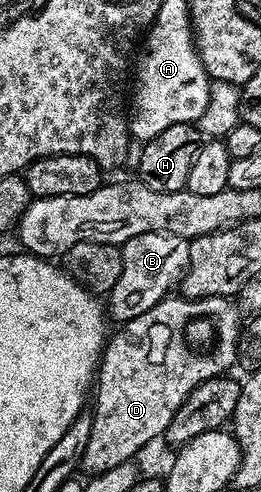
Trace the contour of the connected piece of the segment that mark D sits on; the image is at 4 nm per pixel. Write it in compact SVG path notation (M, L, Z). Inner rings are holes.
M168 296L163 298L153 308L149 308L149 312L141 312L141 316L137 316L137 320L129 320L122 323L118 327L119 331L112 333L108 337L104 348L103 356L99 360L99 369L97 371L97 381L94 383L93 390L95 394L95 410L91 414L91 431L89 432L89 444L85 444L85 452L81 463L82 469L88 475L94 476L101 472L109 472L109 468L117 468L117 464L125 464L132 461L138 450L143 450L150 444L154 438L162 439L166 435L169 424L173 420L173 416L177 412L177 408L181 408L181 404L185 404L185 400L193 392L195 386L200 386L203 382L208 382L214 378L222 378L228 373L227 370L239 358L239 336L241 333L241 321L239 322L239 314L241 310L238 305L230 297L222 298L221 296L209 296L208 298L184 298L182 296Z

